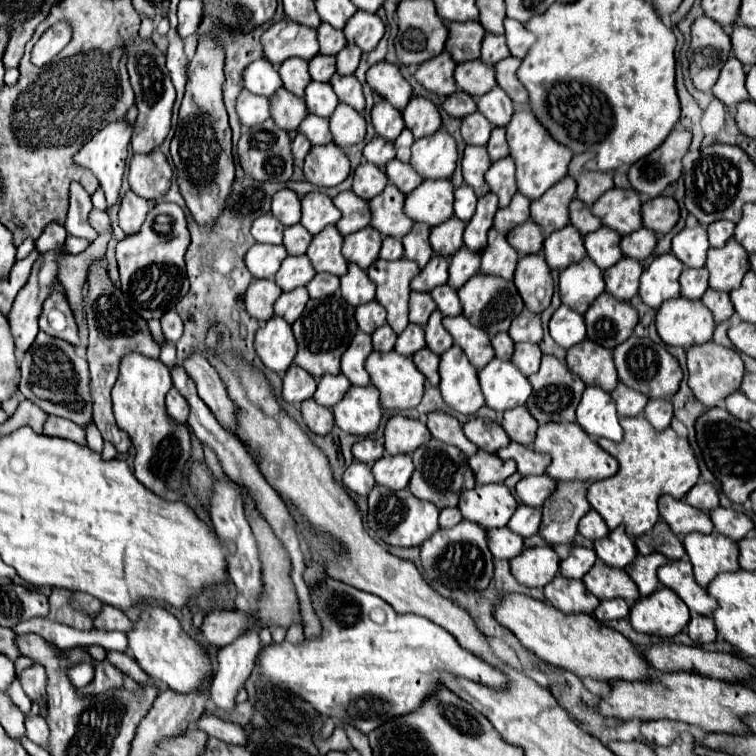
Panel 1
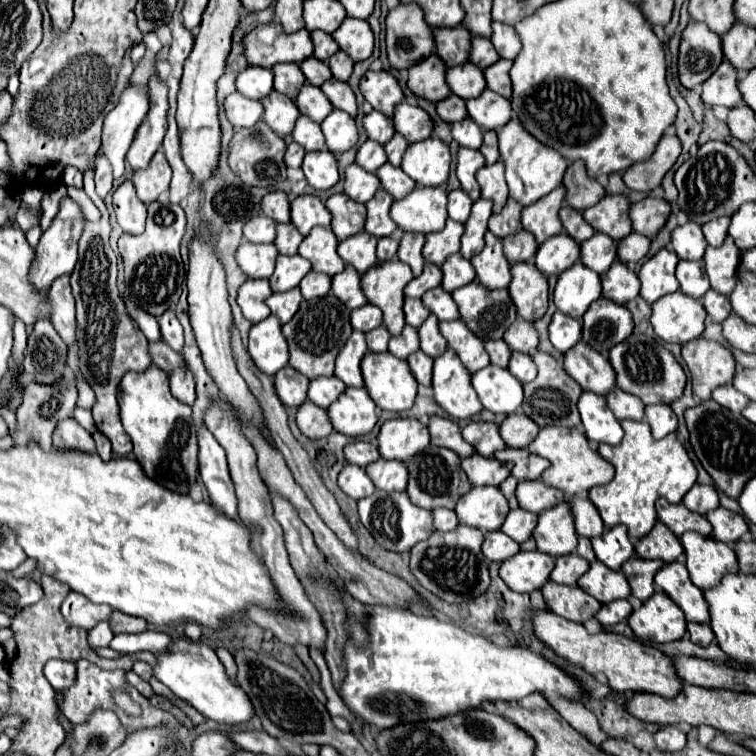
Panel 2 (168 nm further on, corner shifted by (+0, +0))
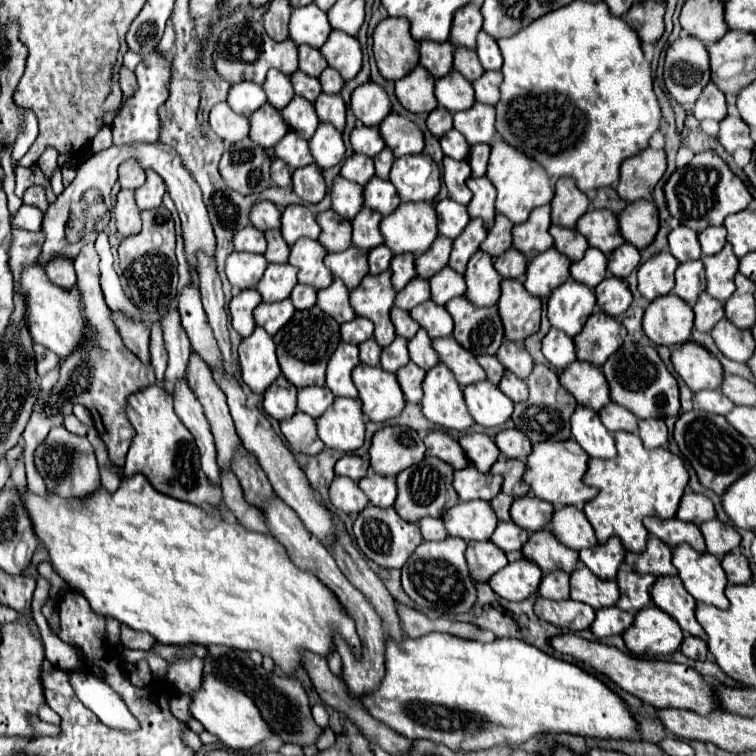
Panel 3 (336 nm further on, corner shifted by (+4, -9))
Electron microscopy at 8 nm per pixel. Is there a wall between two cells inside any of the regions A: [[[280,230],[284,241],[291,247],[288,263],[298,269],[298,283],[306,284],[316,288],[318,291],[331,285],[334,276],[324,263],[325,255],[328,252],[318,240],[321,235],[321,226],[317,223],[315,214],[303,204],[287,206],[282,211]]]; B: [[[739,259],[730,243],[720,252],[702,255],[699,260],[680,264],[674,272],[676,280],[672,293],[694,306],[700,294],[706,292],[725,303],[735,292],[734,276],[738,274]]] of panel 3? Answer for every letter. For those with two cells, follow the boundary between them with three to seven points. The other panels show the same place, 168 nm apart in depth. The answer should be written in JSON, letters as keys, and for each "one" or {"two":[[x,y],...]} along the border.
{"A":{"two":[[317,240],[304,236],[289,246]]},"B":{"two":[[700,259],[704,269],[706,290]]}}

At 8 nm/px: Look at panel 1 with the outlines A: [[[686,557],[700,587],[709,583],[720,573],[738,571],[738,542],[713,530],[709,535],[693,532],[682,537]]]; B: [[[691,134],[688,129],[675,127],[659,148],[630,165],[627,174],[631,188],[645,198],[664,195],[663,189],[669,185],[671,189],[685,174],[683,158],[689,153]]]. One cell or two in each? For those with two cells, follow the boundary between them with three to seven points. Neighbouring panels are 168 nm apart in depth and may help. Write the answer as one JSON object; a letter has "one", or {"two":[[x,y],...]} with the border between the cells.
{"A":"one","B":"one"}

